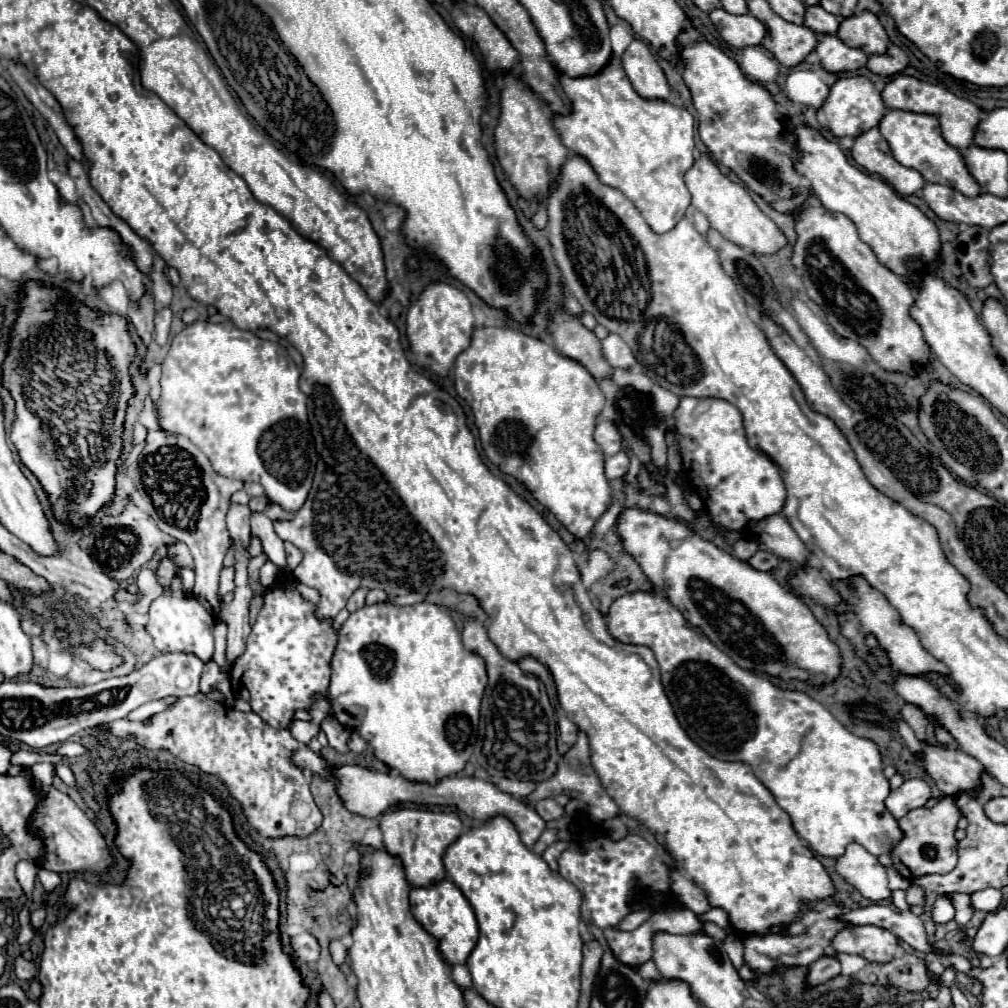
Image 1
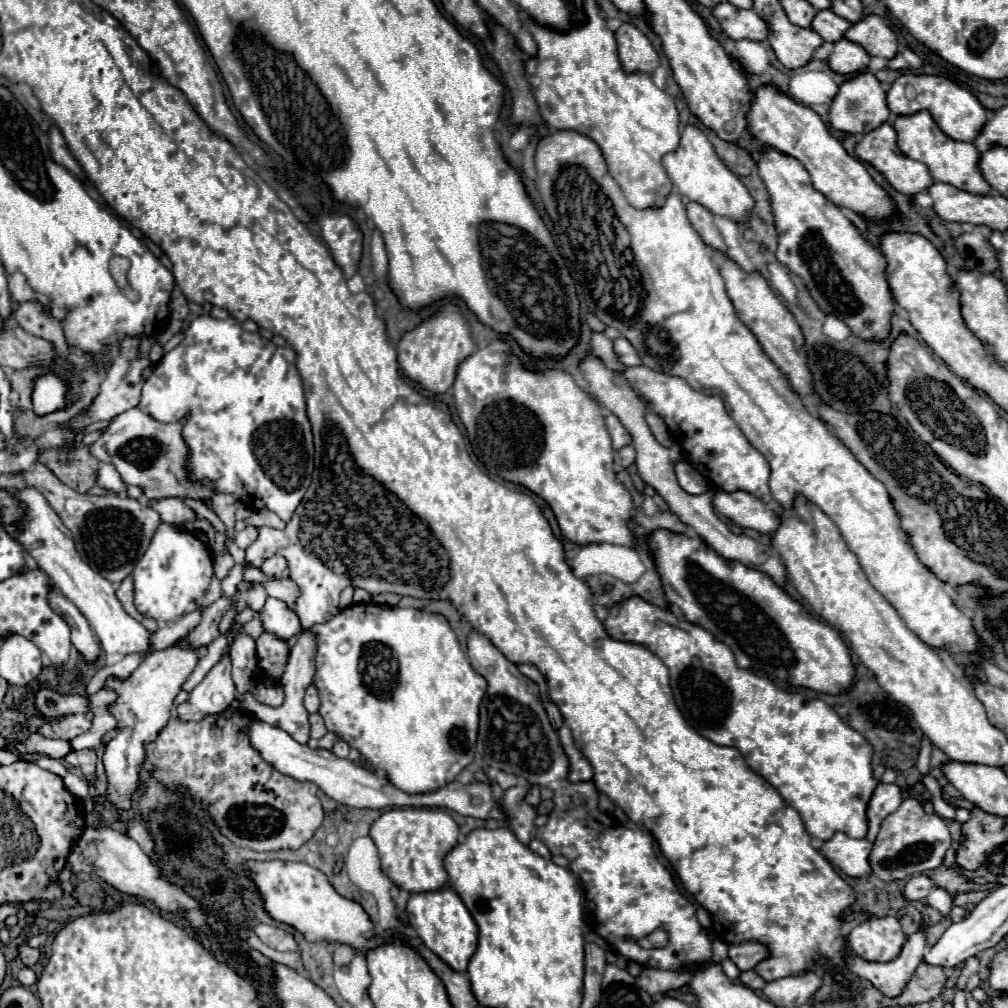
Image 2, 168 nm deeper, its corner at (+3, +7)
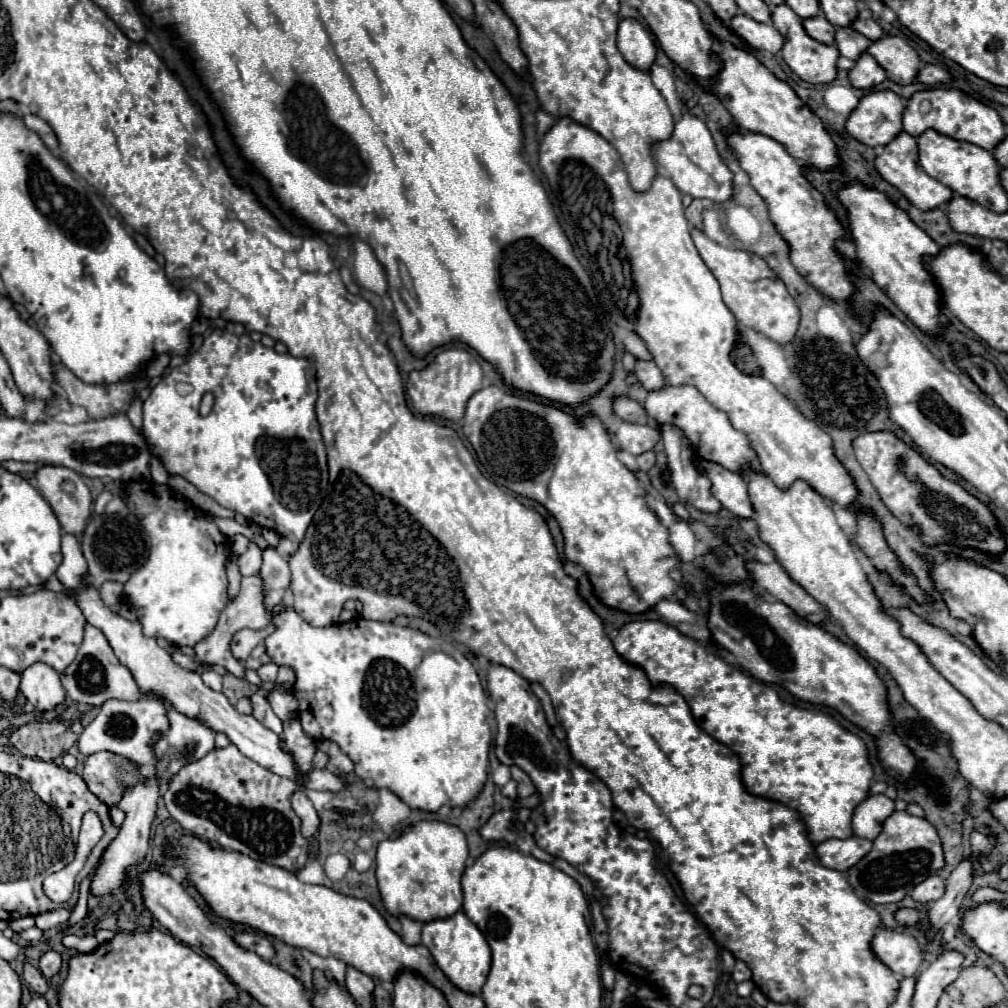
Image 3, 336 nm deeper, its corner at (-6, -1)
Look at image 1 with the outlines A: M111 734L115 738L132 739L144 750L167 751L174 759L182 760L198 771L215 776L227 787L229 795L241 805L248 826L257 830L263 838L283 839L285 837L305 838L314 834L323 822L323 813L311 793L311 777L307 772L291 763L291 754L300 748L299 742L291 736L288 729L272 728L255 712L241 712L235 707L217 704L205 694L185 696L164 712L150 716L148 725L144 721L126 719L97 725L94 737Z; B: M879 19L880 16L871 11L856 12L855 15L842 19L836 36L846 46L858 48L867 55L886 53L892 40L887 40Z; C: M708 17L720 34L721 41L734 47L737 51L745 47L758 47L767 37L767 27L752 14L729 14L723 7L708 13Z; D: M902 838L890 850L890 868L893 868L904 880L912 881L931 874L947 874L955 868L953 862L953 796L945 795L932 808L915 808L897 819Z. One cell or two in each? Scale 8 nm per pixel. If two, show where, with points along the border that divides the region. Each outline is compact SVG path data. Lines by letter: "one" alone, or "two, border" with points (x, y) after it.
A: one
B: one
C: one
D: one

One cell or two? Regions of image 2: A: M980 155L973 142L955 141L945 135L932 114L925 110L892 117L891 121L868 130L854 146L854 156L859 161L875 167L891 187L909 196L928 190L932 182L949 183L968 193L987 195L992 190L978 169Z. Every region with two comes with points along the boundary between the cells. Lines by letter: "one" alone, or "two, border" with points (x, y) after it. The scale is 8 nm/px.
A: two, border (891, 120), (899, 150), (919, 160), (927, 168), (929, 175), (934, 181)

